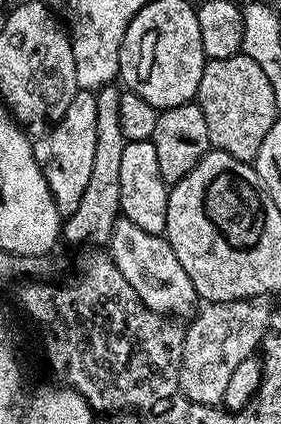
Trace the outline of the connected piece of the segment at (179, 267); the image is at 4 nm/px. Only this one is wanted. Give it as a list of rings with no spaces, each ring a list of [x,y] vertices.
[[[121,217],[118,218],[115,229],[111,233],[107,250],[113,263],[127,277],[131,289],[139,293],[139,297],[151,310],[161,315],[189,317],[198,310],[199,296],[195,285],[191,285],[191,277],[187,277],[187,269],[175,257],[175,249],[171,249],[169,240],[164,235],[143,233],[135,221]]]

